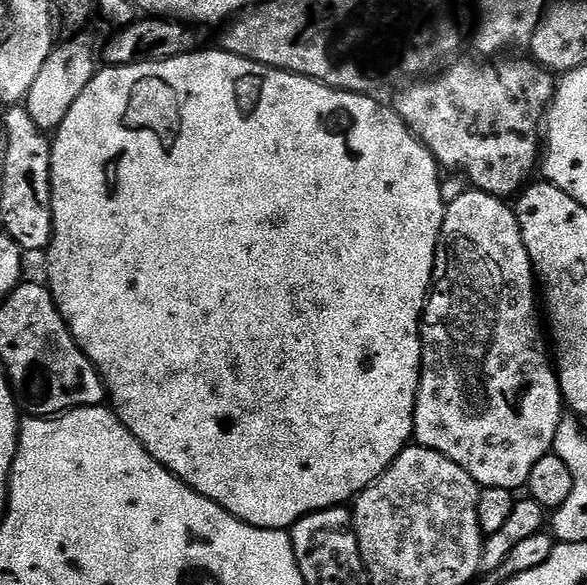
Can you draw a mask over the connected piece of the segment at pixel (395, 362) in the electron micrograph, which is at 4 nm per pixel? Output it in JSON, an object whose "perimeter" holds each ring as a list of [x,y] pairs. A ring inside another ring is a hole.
{"perimeter":[[[218,47],[208,50],[207,53],[202,52],[185,53],[167,61],[138,61],[134,65],[99,68],[88,87],[84,87],[80,99],[72,103],[64,123],[53,134],[50,150],[54,234],[50,240],[50,248],[45,254],[46,273],[50,276],[48,288],[60,315],[66,320],[74,342],[81,347],[82,353],[102,376],[112,412],[122,420],[124,427],[128,427],[128,431],[132,431],[132,435],[136,435],[136,439],[140,439],[148,455],[152,455],[152,459],[156,459],[188,487],[212,499],[212,503],[224,507],[245,525],[261,529],[289,530],[290,526],[295,525],[304,515],[333,505],[353,502],[359,493],[382,477],[386,468],[402,454],[407,445],[411,444],[414,436],[414,408],[418,398],[418,384],[422,378],[422,315],[434,279],[434,257],[438,254],[438,240],[446,218],[447,202],[442,201],[442,185],[438,182],[438,162],[428,151],[428,147],[411,133],[397,112],[391,106],[389,109],[388,106],[381,105],[376,99],[377,96],[333,89],[324,83],[313,81],[310,77],[301,77],[283,69],[273,69],[271,65],[261,65],[237,57]]]}

